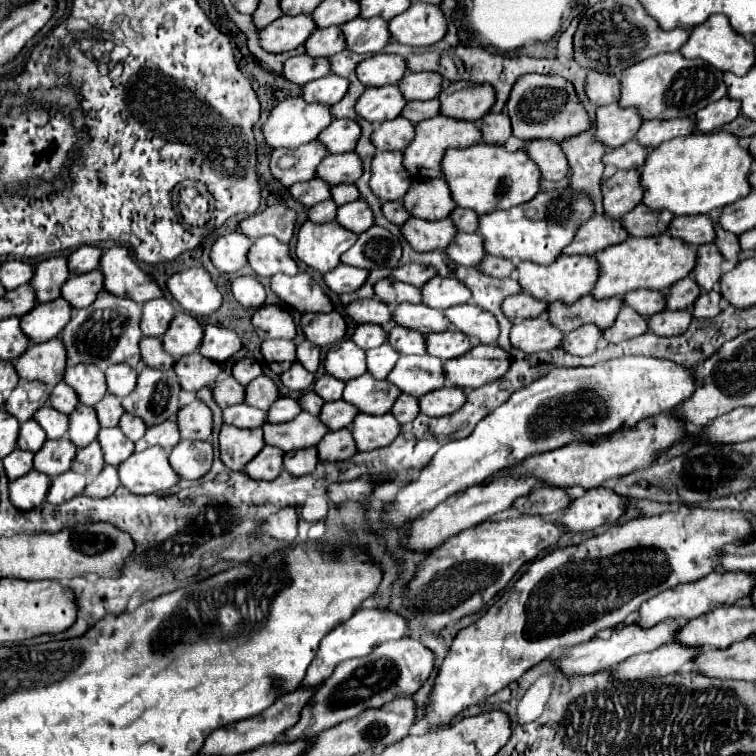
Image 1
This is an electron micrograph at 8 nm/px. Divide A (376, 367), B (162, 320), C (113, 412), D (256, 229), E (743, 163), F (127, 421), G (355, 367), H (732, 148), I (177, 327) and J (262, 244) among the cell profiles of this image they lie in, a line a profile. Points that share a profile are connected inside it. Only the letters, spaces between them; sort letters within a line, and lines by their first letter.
A
B
C
D
E H
F
G
I
J

